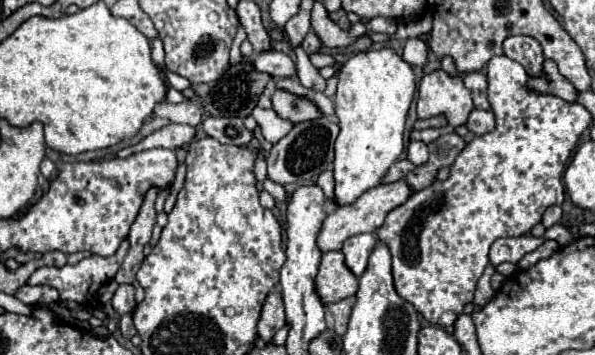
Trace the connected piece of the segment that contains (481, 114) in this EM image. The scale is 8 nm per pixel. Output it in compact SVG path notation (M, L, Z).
M474 109L468 117L466 123L468 131L474 135L484 135L490 133L494 129L494 113L492 111L482 111L482 109Z

